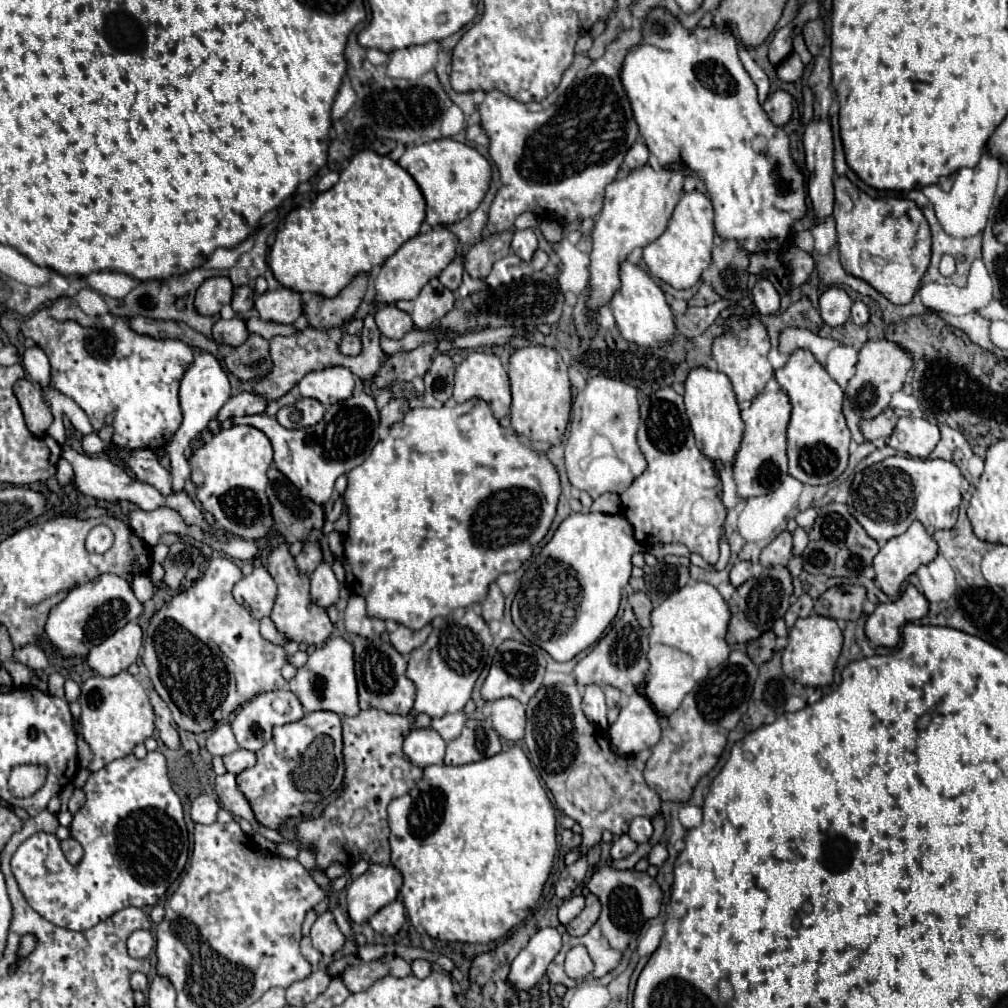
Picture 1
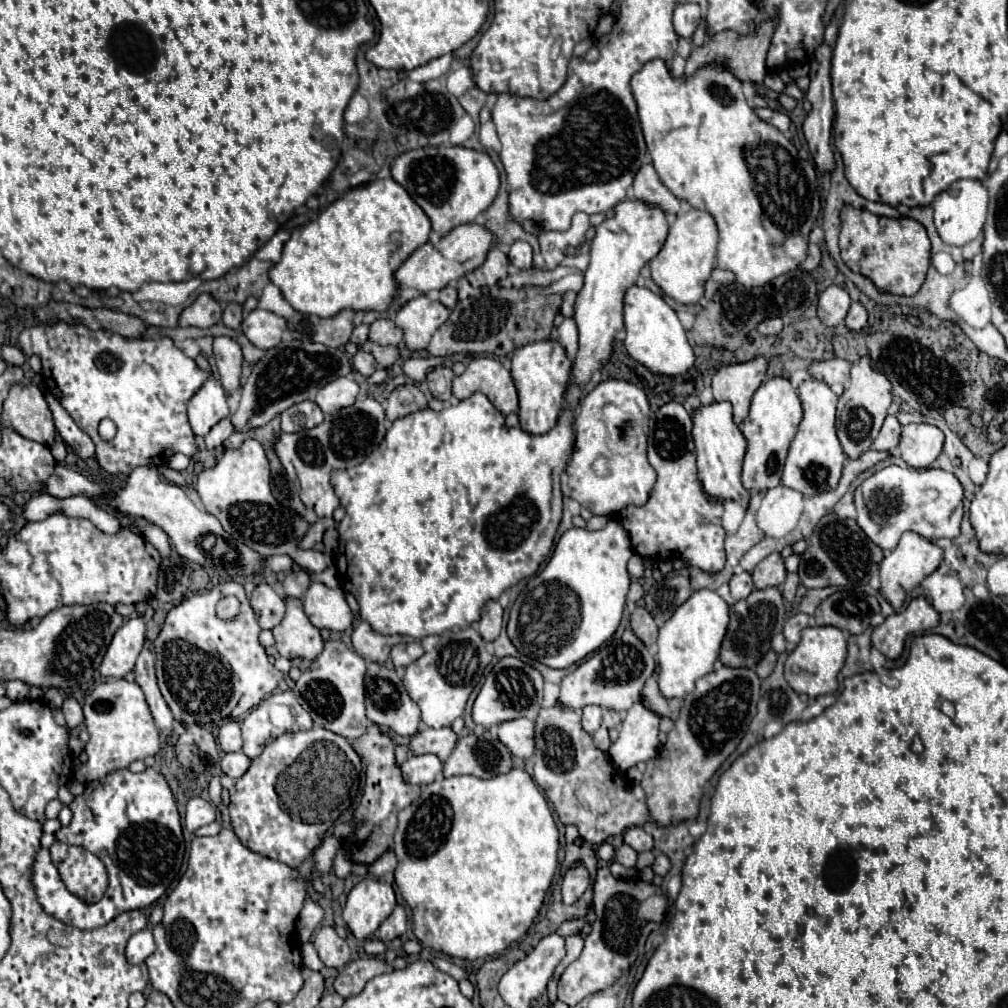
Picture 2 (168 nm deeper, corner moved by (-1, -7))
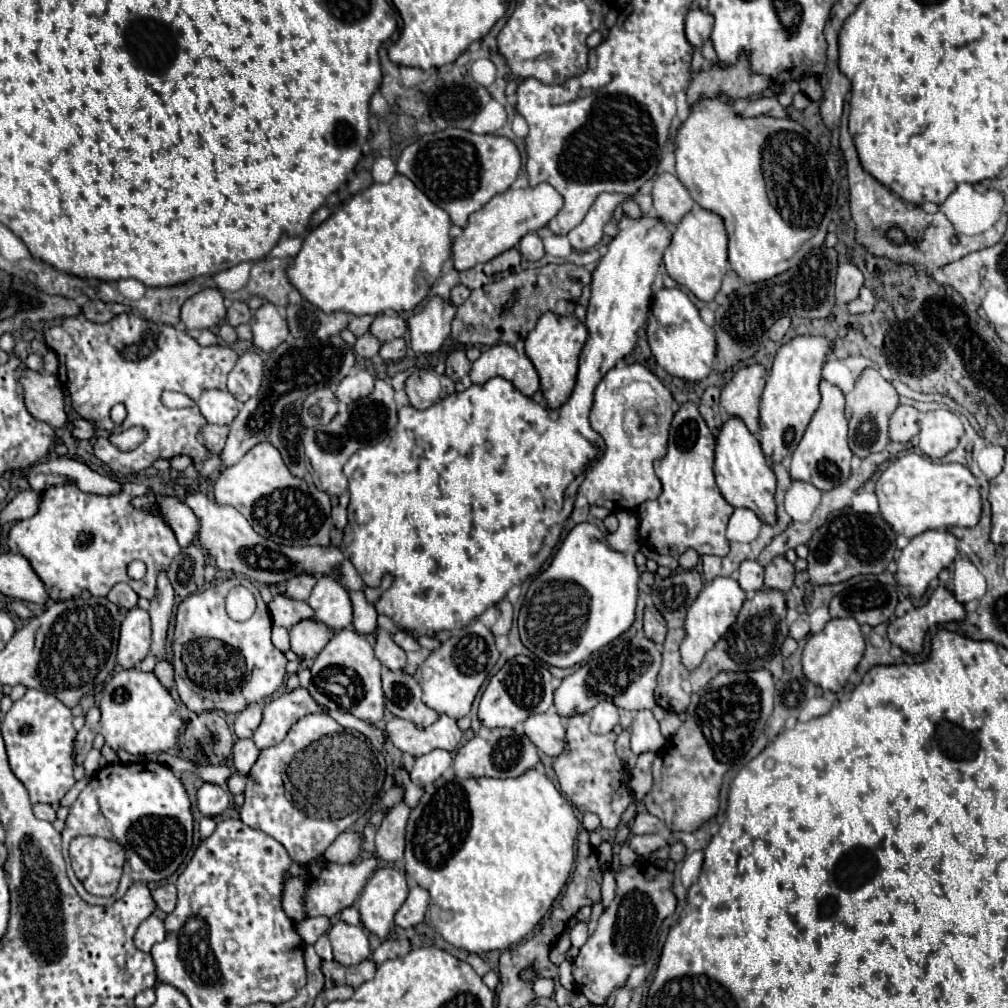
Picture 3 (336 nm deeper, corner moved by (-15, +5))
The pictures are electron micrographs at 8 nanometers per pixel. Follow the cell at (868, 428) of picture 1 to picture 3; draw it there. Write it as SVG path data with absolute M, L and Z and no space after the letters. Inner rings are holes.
M900 405L890 417L890 439L908 443L918 435L918 411L912 405Z

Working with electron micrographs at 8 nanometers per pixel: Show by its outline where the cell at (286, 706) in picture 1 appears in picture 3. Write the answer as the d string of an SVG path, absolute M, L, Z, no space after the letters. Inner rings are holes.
M296 687L280 697L272 699L264 705L264 715L260 727L254 731L254 743L258 749L272 747L280 743L288 729L304 715L322 713L322 707L314 701L314 697L304 689Z

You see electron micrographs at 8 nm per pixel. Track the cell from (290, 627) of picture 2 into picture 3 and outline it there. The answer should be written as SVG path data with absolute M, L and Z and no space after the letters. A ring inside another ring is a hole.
M304 619L298 621L290 629L290 649L300 657L300 659L312 659L328 641L332 639L332 629L324 625L318 619Z

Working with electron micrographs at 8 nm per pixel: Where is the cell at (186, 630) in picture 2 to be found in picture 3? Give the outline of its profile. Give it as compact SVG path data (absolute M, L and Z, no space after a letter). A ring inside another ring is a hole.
M246 577L228 579L202 593L186 597L176 611L176 627L172 643L174 651L172 665L178 675L176 689L182 703L196 713L212 711L212 707L224 713L238 713L250 703L260 703L272 697L272 693L280 689L286 677L288 661L284 653L276 649L274 643L270 641L272 617L268 605L260 597L260 591L258 591L258 609L254 617L250 617L244 623L236 623L226 615L224 599L230 587L234 585L244 585L250 591L258 591L258 587Z

